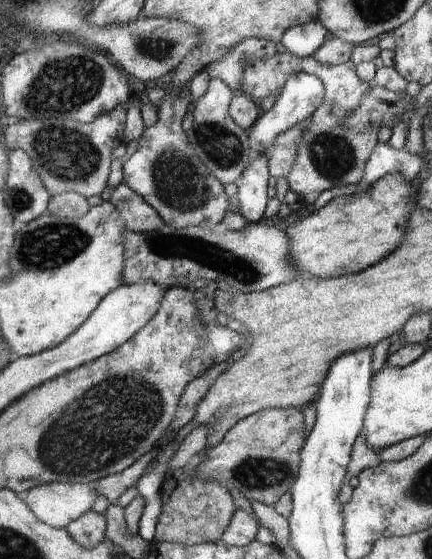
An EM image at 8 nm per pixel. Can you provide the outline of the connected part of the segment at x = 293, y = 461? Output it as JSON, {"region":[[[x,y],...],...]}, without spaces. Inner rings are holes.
{"region":[[[300,408],[262,409],[238,421],[213,448],[206,447],[207,462],[199,462],[193,471],[202,480],[217,480],[225,489],[237,489],[248,500],[272,506],[290,491],[300,466],[300,451],[306,442],[305,421]]]}

